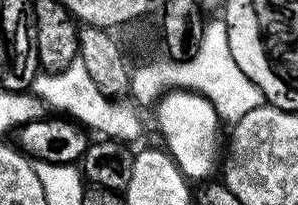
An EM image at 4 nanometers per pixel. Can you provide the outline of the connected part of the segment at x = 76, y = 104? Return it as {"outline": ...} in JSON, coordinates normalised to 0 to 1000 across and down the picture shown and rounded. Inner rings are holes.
{"outline":[[[268,298],[218,346],[128,351],[107,395],[104,444],[134,473],[148,507],[191,522],[211,551],[232,556],[268,605],[292,615],[302,634],[319,629],[356,673],[389,678],[393,693],[443,698],[473,649],[473,590],[460,546],[463,527],[433,493],[403,493],[359,478],[299,376],[285,317]]]}

